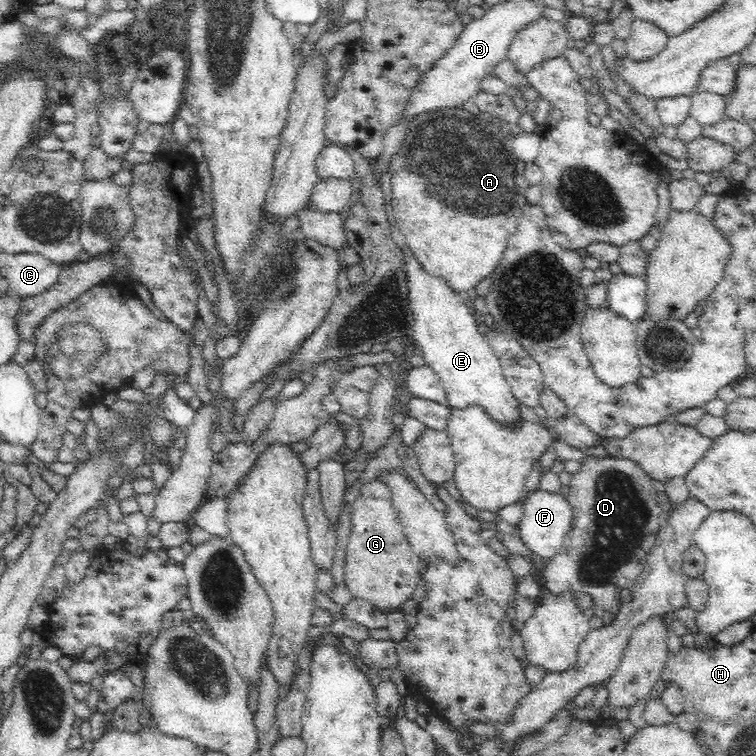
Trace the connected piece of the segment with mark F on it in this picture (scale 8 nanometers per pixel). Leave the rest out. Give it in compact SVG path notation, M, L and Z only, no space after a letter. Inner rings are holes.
M541 490L530 493L528 500L522 505L522 518L518 522L519 538L531 554L540 560L548 560L561 549L562 541L572 526L569 502L560 494L546 494Z

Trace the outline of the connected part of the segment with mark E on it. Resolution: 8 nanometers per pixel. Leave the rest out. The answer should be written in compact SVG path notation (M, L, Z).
M410 246L400 248L400 271L404 275L406 283L406 295L408 296L409 306L413 315L413 338L419 352L431 370L438 376L443 383L447 394L447 404L453 409L463 409L467 406L478 403L486 407L486 411L498 419L498 421L513 421L520 417L515 406L517 401L502 375L501 364L494 351L490 348L485 336L478 330L478 324L474 319L469 302L458 293L455 293L441 277L433 277L427 274L421 263L415 258Z

